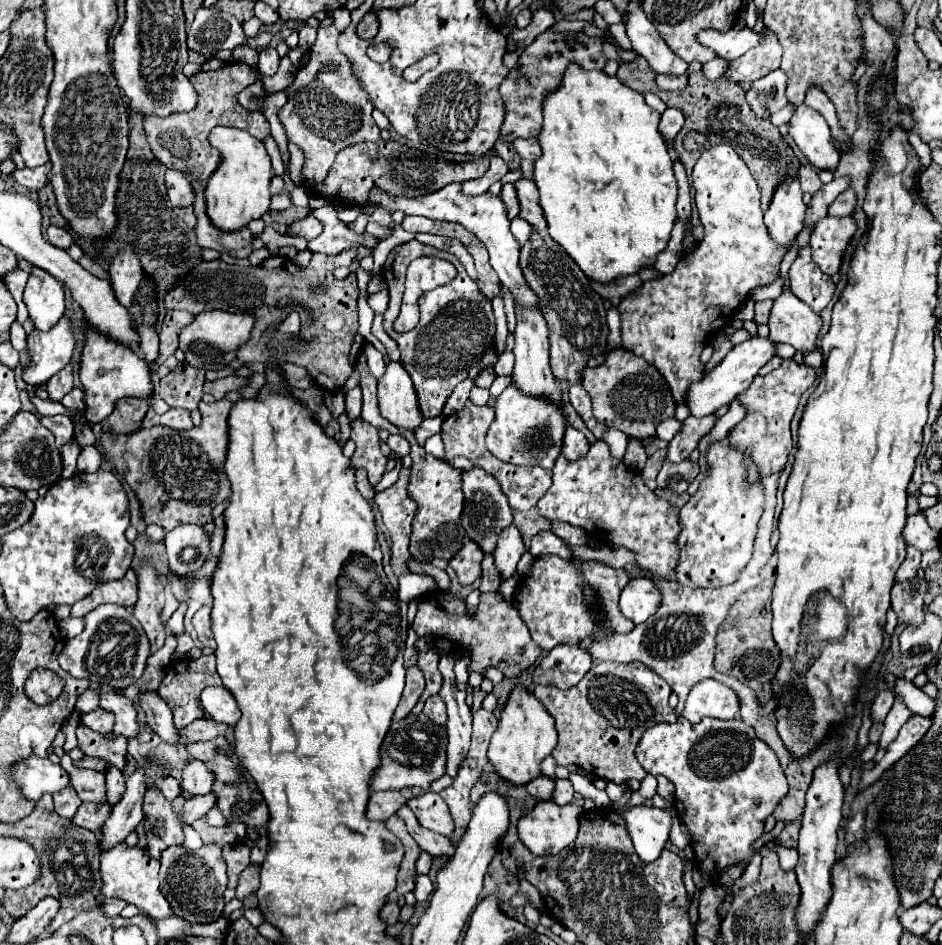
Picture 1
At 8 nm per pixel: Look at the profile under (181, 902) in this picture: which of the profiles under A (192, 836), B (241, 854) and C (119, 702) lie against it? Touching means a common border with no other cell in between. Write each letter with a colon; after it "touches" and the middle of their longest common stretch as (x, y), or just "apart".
A: touches (191, 848)
B: touches (226, 866)
C: apart

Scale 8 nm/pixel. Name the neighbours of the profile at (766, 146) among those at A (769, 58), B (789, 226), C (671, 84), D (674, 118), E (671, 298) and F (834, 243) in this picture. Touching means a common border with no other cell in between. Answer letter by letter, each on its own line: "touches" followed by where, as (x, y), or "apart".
A: touches (731, 79)
B: touches (778, 187)
C: touches (673, 90)
D: touches (679, 130)
E: touches (747, 167)
F: apart

